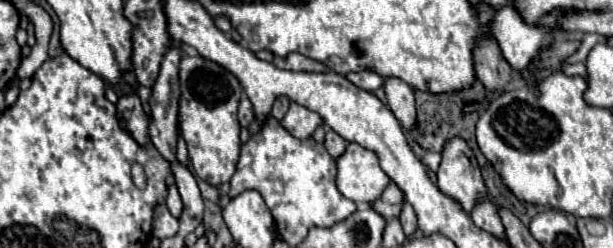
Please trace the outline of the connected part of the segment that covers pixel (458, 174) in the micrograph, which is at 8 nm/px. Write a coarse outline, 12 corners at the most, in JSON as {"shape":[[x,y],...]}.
{"shape":[[465,139],[445,143],[439,189],[467,215],[493,203]]}

